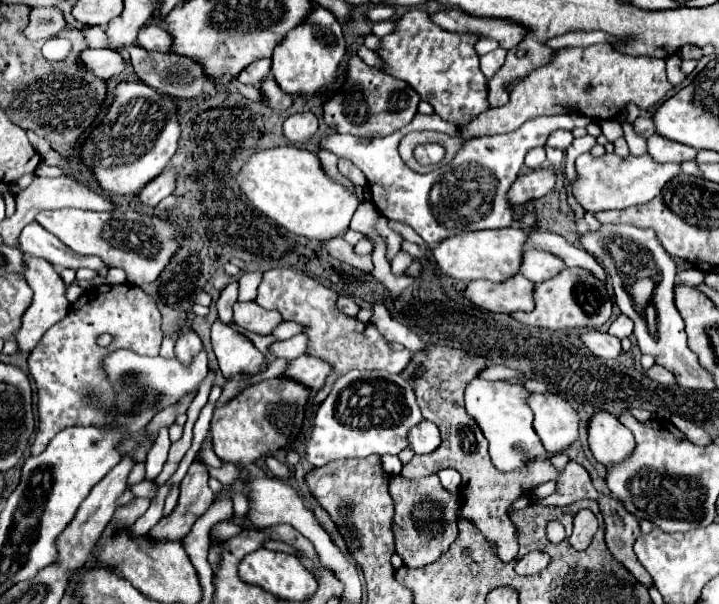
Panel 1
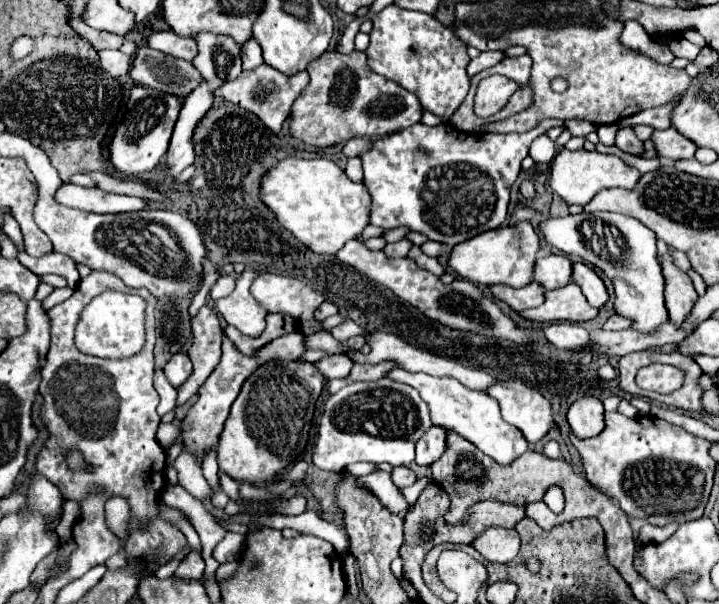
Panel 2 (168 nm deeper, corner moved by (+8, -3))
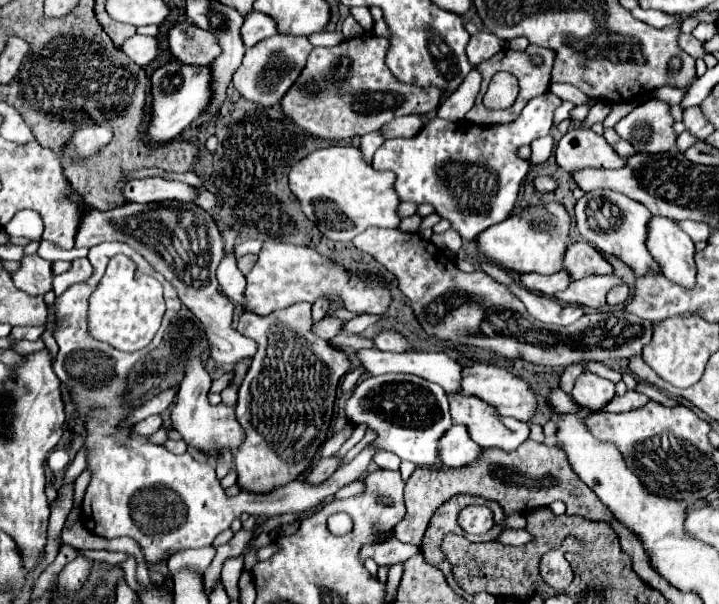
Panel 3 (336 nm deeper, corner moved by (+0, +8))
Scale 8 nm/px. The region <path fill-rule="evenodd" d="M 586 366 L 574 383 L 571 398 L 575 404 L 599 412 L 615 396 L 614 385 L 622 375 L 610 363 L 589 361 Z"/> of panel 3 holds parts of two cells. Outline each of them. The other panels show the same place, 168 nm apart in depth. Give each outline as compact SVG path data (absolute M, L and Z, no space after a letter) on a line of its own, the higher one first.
M589 361L586 363L586 366L586 370L602 378L609 379L609 381L613 381L614 384L622 380L622 375L618 371L615 371L610 363Z
M585 370L580 373L571 391L571 398L577 405L599 412L615 396L614 382Z

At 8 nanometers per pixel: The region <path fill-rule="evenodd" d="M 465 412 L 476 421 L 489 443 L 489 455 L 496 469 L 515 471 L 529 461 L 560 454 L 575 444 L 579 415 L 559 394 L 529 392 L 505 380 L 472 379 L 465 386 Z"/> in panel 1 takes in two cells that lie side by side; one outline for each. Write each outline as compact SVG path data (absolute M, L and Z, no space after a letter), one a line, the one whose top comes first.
M472 379L465 386L465 412L476 421L489 443L489 455L496 469L504 472L515 471L529 461L546 457L547 451L533 427L533 413L525 404L529 390L505 382Z
M529 392L525 404L533 413L533 427L549 456L560 454L575 444L579 435L579 415L559 394Z

